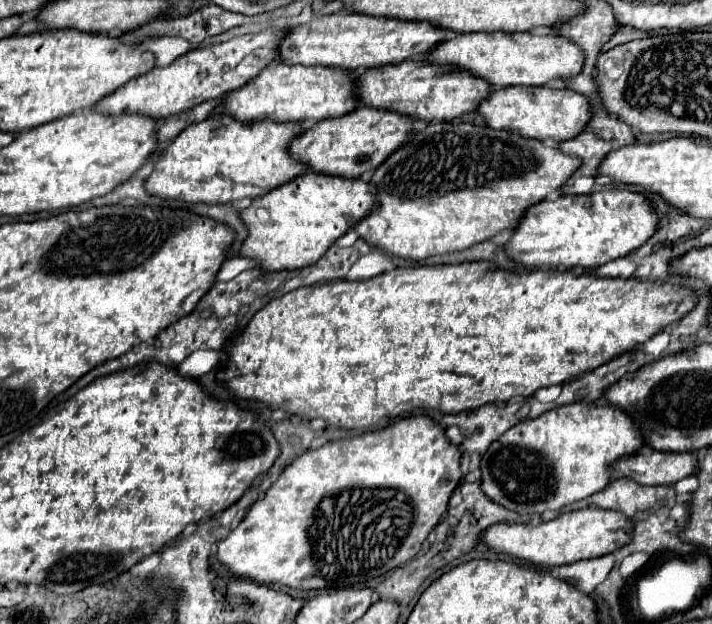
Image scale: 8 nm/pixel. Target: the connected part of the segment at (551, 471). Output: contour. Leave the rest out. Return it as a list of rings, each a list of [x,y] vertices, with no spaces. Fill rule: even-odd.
[[[569,404],[541,414],[539,418],[527,418],[509,428],[499,440],[495,440],[481,460],[481,490],[497,504],[513,510],[521,516],[543,514],[545,510],[559,510],[571,502],[587,498],[603,490],[611,482],[609,464],[617,458],[629,456],[643,446],[643,438],[633,420],[619,408],[609,404]]]

